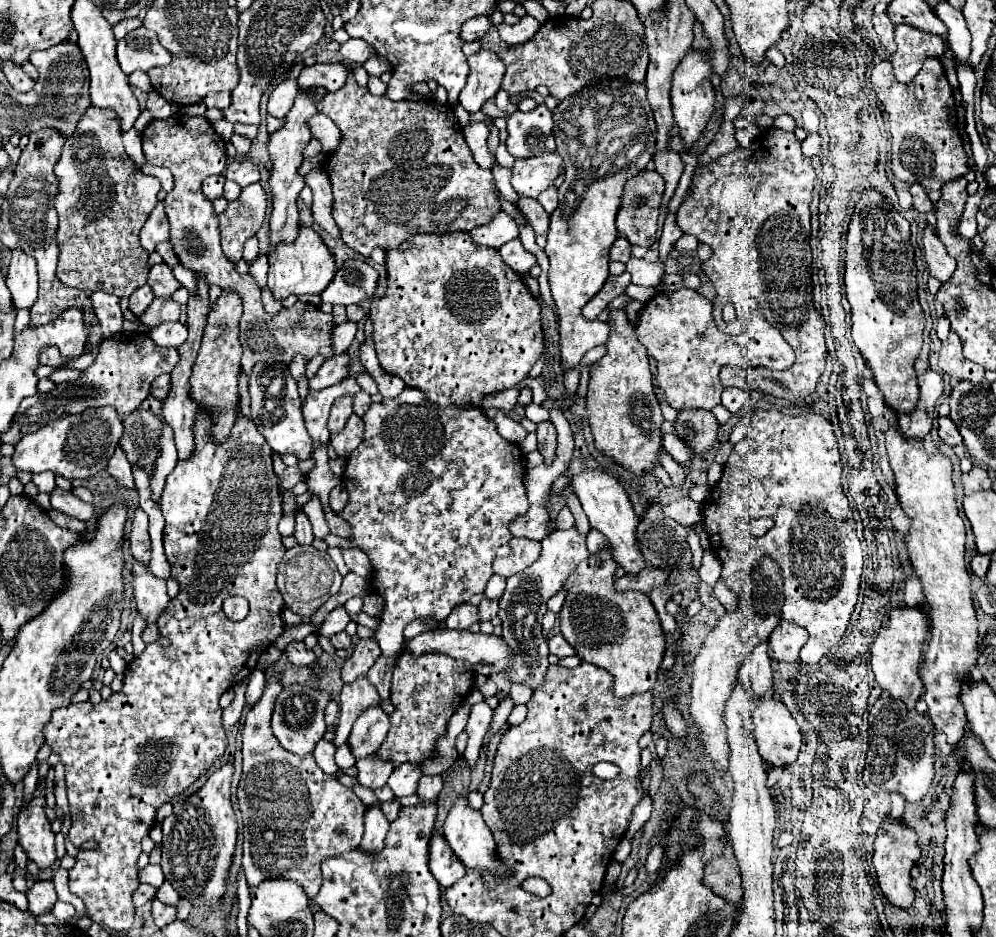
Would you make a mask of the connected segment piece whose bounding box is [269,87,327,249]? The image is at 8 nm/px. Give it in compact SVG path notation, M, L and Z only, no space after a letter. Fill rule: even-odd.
M307 87L307 89L299 89L299 95L295 99L295 105L291 107L291 111L285 117L285 125L275 131L271 135L271 143L269 143L269 155L273 161L273 171L271 171L271 193L273 193L273 213L271 213L271 245L269 249L273 249L277 243L281 241L295 241L297 237L297 229L299 229L299 213L297 213L297 195L299 191L305 187L303 177L297 175L297 169L301 165L301 151L303 147L309 143L311 139L311 131L309 131L309 123L307 119L311 119L313 115L319 113L317 103L319 99L323 99L323 95L327 93L327 89L323 87Z

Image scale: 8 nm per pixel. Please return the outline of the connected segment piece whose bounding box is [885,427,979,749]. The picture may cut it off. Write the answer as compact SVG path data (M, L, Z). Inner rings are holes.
M899 429L885 433L889 463L897 481L897 497L911 519L909 557L915 573L923 583L923 591L931 617L931 639L927 643L925 661L921 663L921 677L925 685L927 715L935 731L947 737L947 745L955 749L967 735L967 717L959 699L963 685L973 685L971 669L977 665L979 649L979 621L971 597L971 577L965 563L965 523L955 503L951 481L951 461L941 453L927 453L923 443L903 439Z

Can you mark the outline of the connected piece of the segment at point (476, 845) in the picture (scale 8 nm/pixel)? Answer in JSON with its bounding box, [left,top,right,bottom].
[443,795,507,875]

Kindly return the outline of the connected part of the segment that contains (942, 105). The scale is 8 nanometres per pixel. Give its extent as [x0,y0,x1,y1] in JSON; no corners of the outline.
[873,57,969,189]

